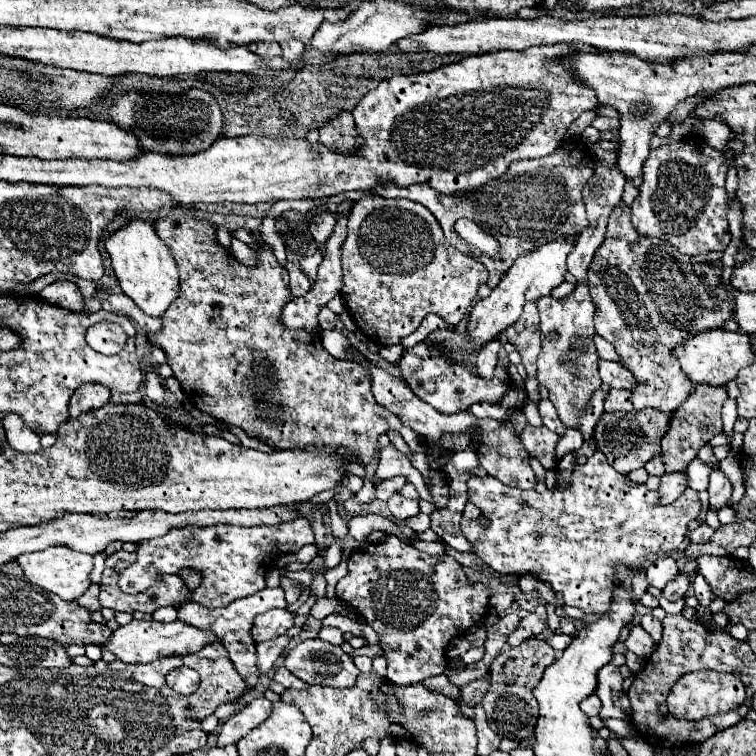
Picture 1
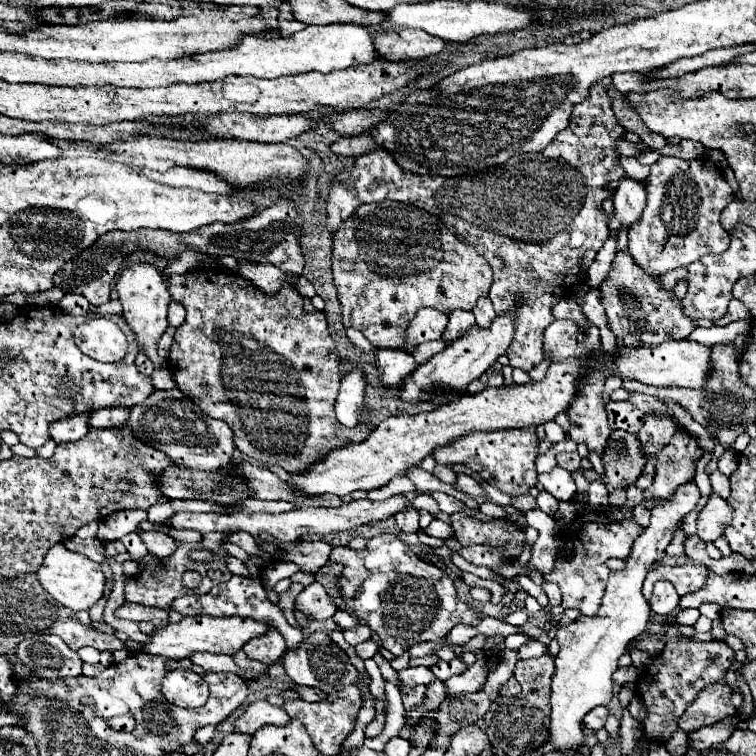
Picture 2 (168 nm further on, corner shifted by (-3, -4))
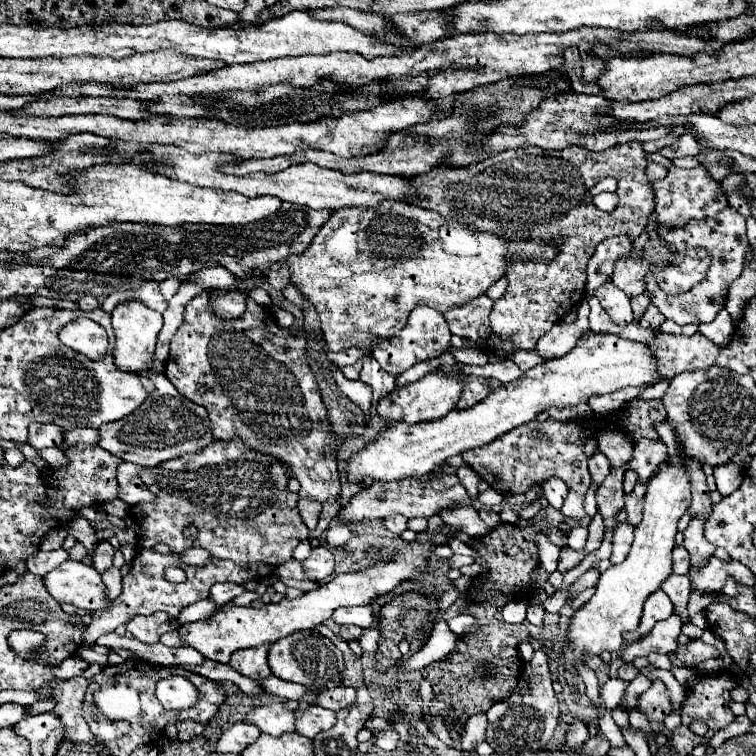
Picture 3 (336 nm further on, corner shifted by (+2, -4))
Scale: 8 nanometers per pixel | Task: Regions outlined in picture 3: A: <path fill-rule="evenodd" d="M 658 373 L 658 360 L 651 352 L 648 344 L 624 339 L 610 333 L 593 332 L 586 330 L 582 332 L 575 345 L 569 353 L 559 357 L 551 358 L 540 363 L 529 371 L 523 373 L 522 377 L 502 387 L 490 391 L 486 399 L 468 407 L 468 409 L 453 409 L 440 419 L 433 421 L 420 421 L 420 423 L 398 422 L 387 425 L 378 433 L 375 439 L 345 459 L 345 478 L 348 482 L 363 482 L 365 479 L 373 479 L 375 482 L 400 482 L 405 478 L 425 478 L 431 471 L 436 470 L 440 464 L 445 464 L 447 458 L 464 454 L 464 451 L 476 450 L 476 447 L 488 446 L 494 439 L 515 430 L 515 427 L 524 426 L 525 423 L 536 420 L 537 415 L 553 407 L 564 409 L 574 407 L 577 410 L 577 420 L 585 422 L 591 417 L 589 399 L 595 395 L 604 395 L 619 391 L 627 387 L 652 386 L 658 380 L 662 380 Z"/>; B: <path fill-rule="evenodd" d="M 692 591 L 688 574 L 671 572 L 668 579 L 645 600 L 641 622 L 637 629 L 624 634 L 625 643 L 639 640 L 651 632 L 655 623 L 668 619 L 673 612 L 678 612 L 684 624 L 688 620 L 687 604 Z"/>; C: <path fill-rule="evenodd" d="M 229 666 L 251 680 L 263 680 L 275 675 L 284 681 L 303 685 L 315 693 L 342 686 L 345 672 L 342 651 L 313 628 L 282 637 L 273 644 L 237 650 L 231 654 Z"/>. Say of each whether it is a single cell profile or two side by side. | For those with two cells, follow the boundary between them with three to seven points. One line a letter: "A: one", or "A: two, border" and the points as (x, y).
A: one
B: two, border (660, 589), (671, 599), (674, 611)
C: two, border (271, 644), (268, 649), (267, 661), (268, 667), (273, 674)

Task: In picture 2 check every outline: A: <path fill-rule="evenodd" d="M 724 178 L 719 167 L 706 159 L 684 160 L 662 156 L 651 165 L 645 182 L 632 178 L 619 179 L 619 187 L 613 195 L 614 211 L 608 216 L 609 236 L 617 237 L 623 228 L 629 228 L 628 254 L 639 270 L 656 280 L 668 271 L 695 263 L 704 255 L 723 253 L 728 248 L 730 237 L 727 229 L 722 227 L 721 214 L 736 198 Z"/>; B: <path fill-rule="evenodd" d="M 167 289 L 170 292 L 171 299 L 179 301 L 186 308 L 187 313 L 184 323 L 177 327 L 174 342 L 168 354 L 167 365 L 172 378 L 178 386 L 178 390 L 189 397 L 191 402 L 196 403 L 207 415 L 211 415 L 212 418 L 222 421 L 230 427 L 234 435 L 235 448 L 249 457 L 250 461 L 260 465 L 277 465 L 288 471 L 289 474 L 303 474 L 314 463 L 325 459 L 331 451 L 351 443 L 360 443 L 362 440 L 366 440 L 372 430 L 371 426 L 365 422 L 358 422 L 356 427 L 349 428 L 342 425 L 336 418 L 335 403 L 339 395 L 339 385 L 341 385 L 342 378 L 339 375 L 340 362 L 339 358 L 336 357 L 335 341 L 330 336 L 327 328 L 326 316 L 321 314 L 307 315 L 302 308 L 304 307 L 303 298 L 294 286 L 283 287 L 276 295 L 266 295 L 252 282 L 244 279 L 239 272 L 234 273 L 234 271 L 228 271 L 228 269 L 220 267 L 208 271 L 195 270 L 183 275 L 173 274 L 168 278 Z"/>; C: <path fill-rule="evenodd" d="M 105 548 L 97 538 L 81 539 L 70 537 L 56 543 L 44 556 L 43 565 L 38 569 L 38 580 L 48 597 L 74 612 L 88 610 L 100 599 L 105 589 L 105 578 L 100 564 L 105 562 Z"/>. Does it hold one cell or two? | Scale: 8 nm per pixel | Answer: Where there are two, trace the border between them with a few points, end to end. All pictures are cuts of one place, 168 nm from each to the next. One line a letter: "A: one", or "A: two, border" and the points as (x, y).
A: two, border (645, 182), (645, 206), (638, 220), (628, 227)
B: one
C: two, border (63, 542), (69, 550), (79, 552), (100, 563)

